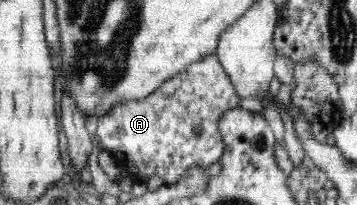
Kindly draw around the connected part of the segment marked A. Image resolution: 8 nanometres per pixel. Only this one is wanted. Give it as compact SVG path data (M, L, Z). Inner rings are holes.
M213 54L187 65L185 71L163 81L151 95L141 101L115 103L115 109L97 119L96 133L103 148L116 159L122 173L133 181L146 183L150 177L157 175L164 184L177 183L187 169L195 165L205 169L222 158L224 143L218 132L218 121L227 110L239 107L239 96L234 85L219 58ZM196 127L200 128L200 133L196 132Z

